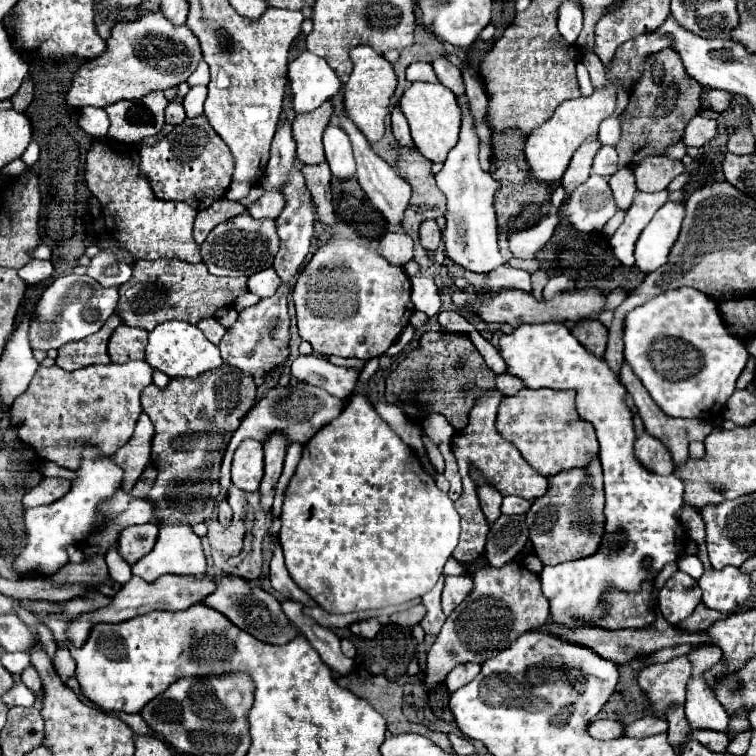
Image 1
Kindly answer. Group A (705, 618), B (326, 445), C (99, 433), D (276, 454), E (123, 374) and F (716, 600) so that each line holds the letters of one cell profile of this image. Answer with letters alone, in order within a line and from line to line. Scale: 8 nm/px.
A
B
C E
D
F

